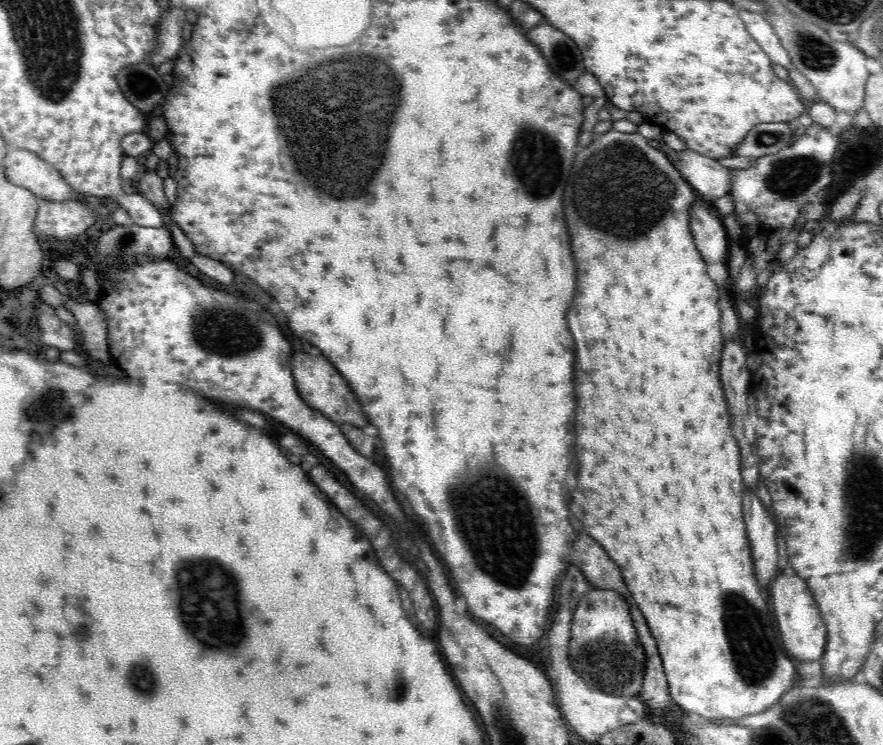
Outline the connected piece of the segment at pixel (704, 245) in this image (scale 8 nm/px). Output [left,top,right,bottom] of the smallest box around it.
[690,206,728,264]

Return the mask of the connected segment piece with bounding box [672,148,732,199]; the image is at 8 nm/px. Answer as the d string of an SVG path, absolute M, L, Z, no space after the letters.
M688 148L679 153L680 159L672 160L672 164L700 196L718 199L730 192L732 177L728 167L722 166L714 158L708 158Z

